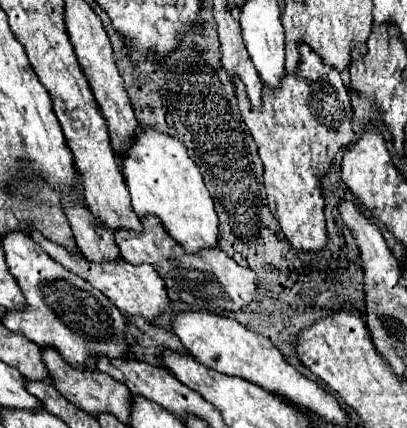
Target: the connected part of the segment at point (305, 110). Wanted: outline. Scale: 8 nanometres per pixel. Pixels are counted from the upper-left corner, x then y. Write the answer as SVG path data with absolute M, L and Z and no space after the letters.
M300 44L300 56L302 60L300 60L300 68L296 70L296 74L286 74L278 90L264 88L260 112L250 106L250 100L244 92L242 82L236 82L236 98L238 98L240 114L258 144L258 156L262 158L262 164L264 164L264 186L266 186L268 206L272 214L278 218L286 240L292 244L296 252L318 252L328 242L328 230L326 230L326 218L324 218L322 176L330 170L334 156L344 146L352 144L354 112L352 112L348 88L344 86L340 72L326 66L324 60L316 52L312 52L312 48L308 48L306 44Z

